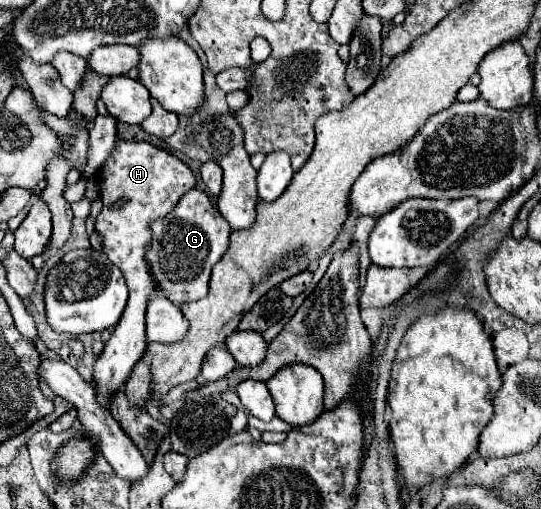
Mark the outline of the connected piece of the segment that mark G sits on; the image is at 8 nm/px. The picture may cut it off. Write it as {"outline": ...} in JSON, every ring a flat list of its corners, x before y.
{"outline":[[192,188,180,198,180,204,176,204,172,212,154,220,150,230,152,240,146,250,146,262,160,292,176,306,204,298,208,294,212,266,224,256,230,236,228,222,214,208,208,194]]}

